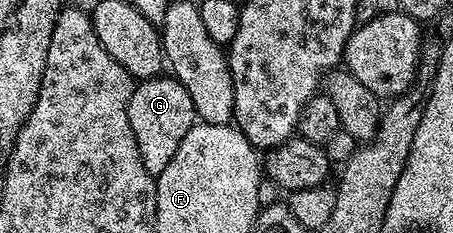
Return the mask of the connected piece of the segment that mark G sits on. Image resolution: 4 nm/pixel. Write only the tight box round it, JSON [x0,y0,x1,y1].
[128,73,198,177]

